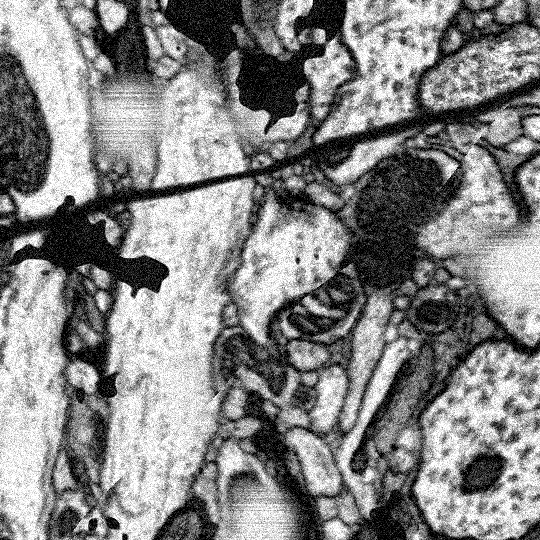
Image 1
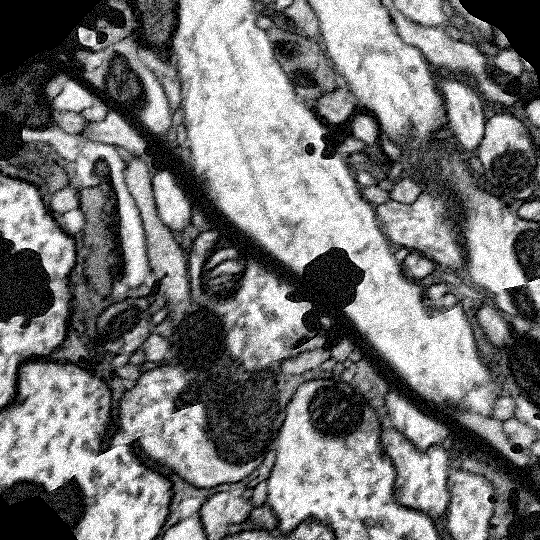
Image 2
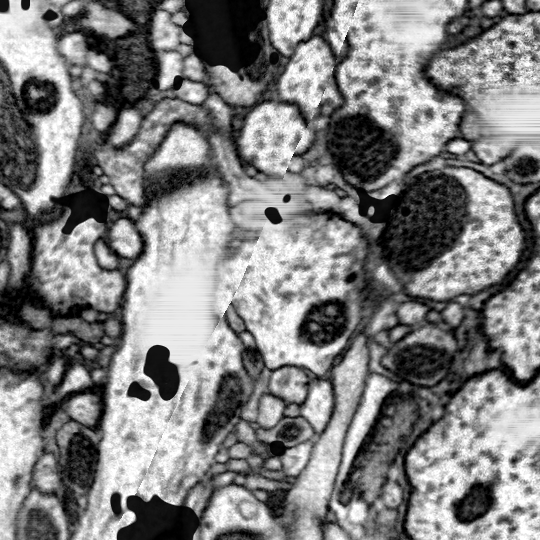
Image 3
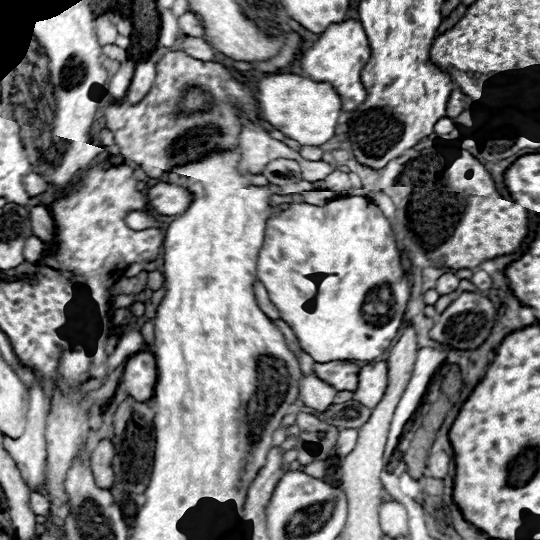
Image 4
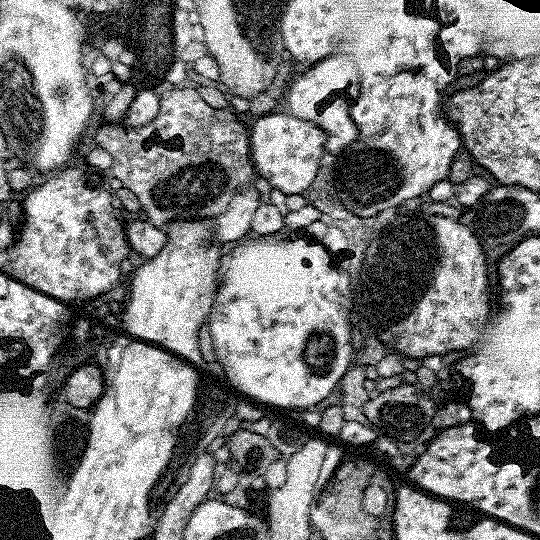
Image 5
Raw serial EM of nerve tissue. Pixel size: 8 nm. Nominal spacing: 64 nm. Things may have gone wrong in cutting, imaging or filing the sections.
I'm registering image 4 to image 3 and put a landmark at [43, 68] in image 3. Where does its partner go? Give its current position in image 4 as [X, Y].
[83, 42]

